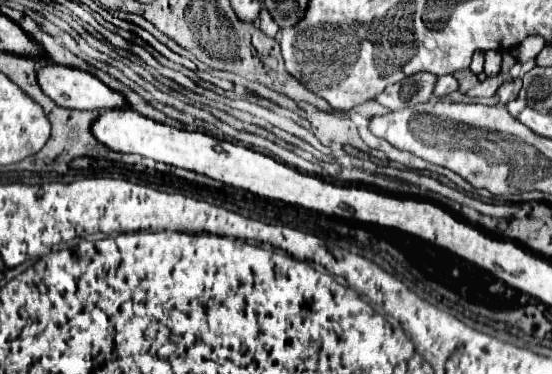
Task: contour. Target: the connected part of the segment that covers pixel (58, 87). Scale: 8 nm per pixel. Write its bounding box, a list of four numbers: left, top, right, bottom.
[37,64,131,114]

